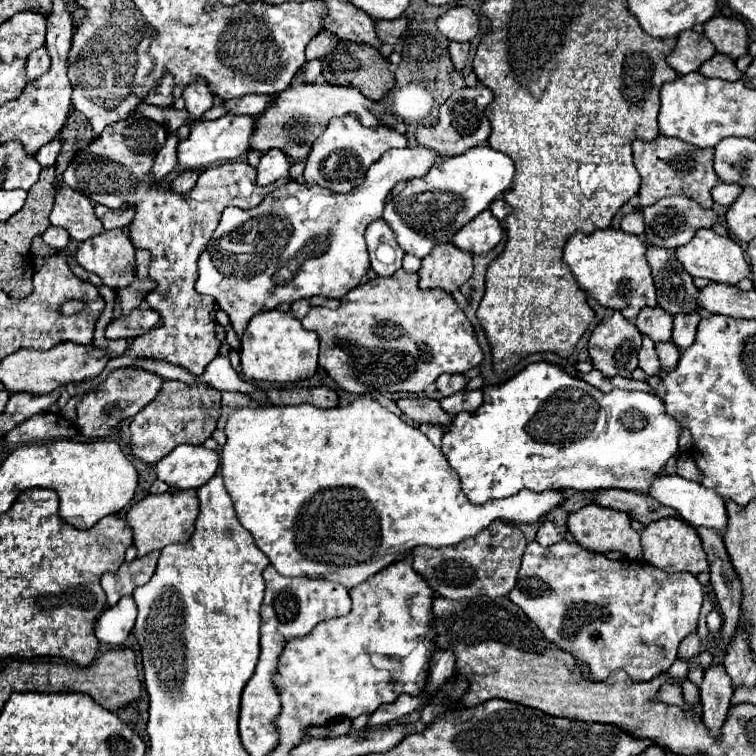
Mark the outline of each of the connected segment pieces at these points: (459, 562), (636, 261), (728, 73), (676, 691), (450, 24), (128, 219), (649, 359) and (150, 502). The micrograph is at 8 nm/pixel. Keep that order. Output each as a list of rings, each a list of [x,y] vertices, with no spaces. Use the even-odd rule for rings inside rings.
[[[496,521],[480,531],[476,537],[464,539],[462,543],[452,547],[416,547],[416,551],[412,551],[414,569],[430,581],[430,587],[440,597],[472,599],[478,595],[486,595],[496,599],[508,595],[514,587],[526,545],[526,537],[516,525]]]
[[[598,229],[590,235],[574,233],[564,247],[564,261],[572,269],[578,285],[608,307],[618,309],[626,319],[634,319],[642,307],[656,307],[656,287],[650,275],[650,265],[644,257],[646,243],[622,229]]]
[[[716,53],[712,59],[708,59],[698,71],[704,77],[718,77],[718,79],[726,79],[726,81],[742,79],[742,73],[738,71],[734,59],[728,55],[722,55],[722,53]]]
[[[670,683],[670,685],[664,685],[664,687],[660,689],[658,701],[666,701],[666,703],[672,703],[672,705],[684,705],[684,699],[682,699],[682,691],[680,691],[680,685],[678,685],[678,683]]]
[[[454,7],[438,19],[438,31],[450,41],[472,41],[480,31],[480,19],[468,7]]]
[[[96,205],[96,217],[102,221],[104,229],[122,229],[132,223],[134,209],[108,209],[104,205]]]
[[[644,337],[642,341],[642,347],[640,347],[640,353],[638,353],[638,361],[640,361],[640,369],[652,377],[652,375],[662,375],[662,365],[660,365],[660,359],[654,351],[654,341]]]
[[[196,489],[186,491],[166,491],[162,495],[146,495],[134,503],[126,515],[130,529],[134,531],[134,545],[138,555],[144,557],[150,551],[160,551],[172,543],[184,543],[194,533],[194,521],[198,517],[198,495]]]

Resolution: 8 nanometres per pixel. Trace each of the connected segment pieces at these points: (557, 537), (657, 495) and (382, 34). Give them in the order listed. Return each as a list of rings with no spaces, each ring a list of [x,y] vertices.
[[[544,521],[544,523],[540,525],[538,533],[536,533],[536,541],[538,541],[540,545],[548,547],[548,545],[552,545],[552,543],[562,541],[562,539],[564,539],[564,533],[566,533],[566,527],[564,527],[564,525],[560,527],[560,525],[552,523],[552,521]]]
[[[660,475],[658,479],[654,479],[650,491],[650,497],[654,497],[658,503],[668,505],[672,509],[678,511],[678,515],[692,527],[708,527],[718,531],[720,535],[726,531],[728,525],[728,515],[726,515],[726,507],[724,507],[724,499],[720,495],[716,495],[716,491],[702,487],[702,483],[698,481],[688,481],[684,477],[678,475]]]
[[[402,17],[398,21],[380,21],[380,23],[376,23],[376,33],[384,43],[394,45],[394,43],[398,43],[402,39],[404,31],[408,29],[406,21],[408,21],[406,17]]]

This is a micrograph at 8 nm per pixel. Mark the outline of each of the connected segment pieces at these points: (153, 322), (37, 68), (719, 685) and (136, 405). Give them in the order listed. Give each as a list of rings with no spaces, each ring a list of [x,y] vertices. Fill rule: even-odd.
[[[134,309],[128,315],[120,315],[118,319],[112,319],[112,323],[106,327],[108,339],[134,339],[152,327],[156,327],[160,321],[160,315],[156,315],[154,309]]]
[[[40,47],[40,49],[36,49],[36,51],[28,57],[28,63],[26,63],[28,81],[44,75],[48,69],[50,69],[50,55],[48,55],[46,47]]]
[[[722,663],[710,665],[704,671],[704,679],[700,683],[700,699],[702,699],[702,719],[712,735],[720,735],[720,727],[726,719],[730,699],[734,687],[732,679],[726,673]]]
[[[116,369],[108,375],[108,379],[100,385],[98,391],[86,393],[84,399],[78,403],[78,419],[76,427],[84,437],[90,439],[106,439],[110,437],[112,429],[118,427],[122,421],[132,419],[138,411],[142,411],[154,395],[160,391],[162,379],[154,373],[148,373],[144,369]]]

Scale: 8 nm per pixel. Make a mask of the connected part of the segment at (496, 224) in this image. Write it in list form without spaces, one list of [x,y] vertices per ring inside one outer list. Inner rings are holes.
[[[484,211],[484,215],[472,219],[468,227],[462,227],[452,241],[462,251],[482,255],[492,251],[500,243],[500,239],[502,239],[500,221],[490,211]]]

